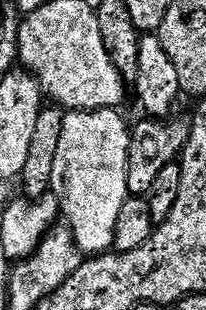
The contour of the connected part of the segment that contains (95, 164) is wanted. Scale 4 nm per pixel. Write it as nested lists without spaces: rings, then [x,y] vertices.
[[[117,108],[67,112],[62,119],[56,159],[52,163],[50,180],[52,197],[58,200],[58,205],[66,216],[65,224],[69,226],[77,248],[86,255],[101,255],[113,246],[110,244],[114,241],[114,228],[118,225],[118,216],[123,216],[128,204],[126,164],[129,157],[131,130],[128,125],[126,129],[126,123],[118,113]]]

